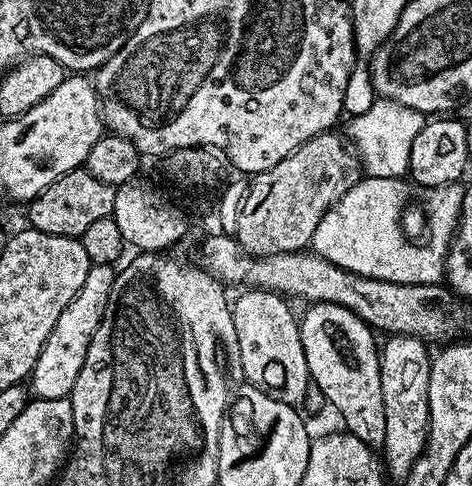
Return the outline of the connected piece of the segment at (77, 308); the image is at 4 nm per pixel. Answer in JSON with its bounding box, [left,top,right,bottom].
[29,264,116,400]

